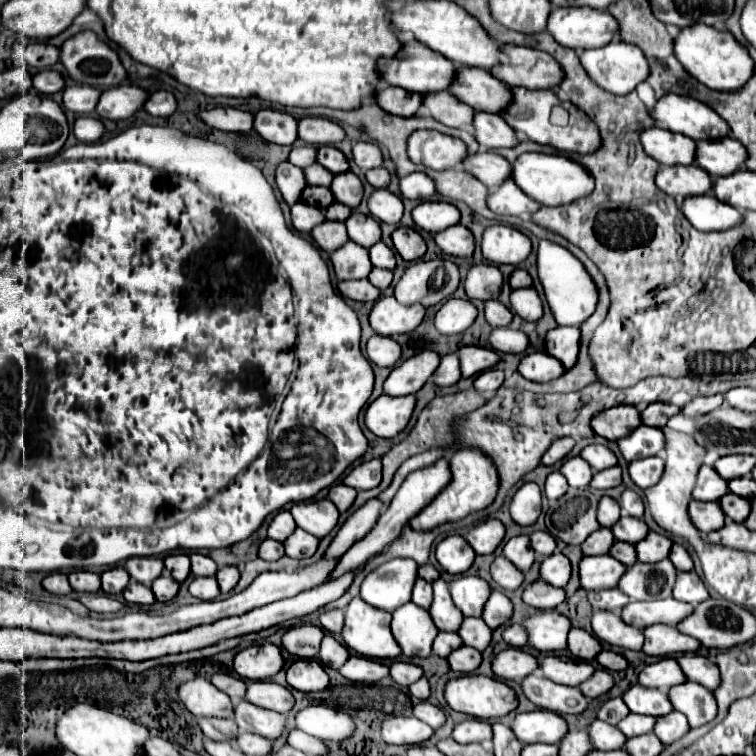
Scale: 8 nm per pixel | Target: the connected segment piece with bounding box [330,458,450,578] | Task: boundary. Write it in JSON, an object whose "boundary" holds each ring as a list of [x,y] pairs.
{"boundary":[[[438,458],[432,466],[424,466],[416,472],[410,472],[406,476],[406,480],[402,482],[400,490],[396,492],[396,496],[392,498],[392,502],[388,504],[388,508],[380,514],[376,526],[370,530],[370,534],[366,534],[360,542],[356,542],[338,562],[336,570],[330,574],[330,578],[338,578],[348,570],[358,570],[362,568],[372,556],[380,554],[388,544],[392,544],[400,534],[402,534],[402,526],[406,526],[414,516],[416,510],[422,510],[426,506],[426,502],[432,502],[432,498],[436,498],[436,494],[440,494],[440,490],[444,490],[444,486],[448,486],[448,458]]]}

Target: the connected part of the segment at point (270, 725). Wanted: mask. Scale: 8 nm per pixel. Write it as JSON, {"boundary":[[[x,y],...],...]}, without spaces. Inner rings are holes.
{"boundary":[[[246,700],[236,704],[234,720],[242,732],[252,732],[270,740],[280,738],[286,728],[286,716],[280,712],[264,710],[260,706],[252,706]]]}

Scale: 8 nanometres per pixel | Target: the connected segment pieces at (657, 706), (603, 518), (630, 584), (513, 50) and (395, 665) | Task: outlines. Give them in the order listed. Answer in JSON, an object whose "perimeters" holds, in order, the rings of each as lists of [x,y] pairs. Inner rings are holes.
{"perimeters":[[[[640,684],[632,686],[624,696],[626,706],[634,714],[650,714],[650,716],[664,716],[674,712],[672,702],[668,702],[666,692],[660,692],[656,688],[644,688]]],[[[604,496],[600,500],[600,506],[598,506],[598,522],[600,522],[600,526],[610,528],[618,520],[620,520],[620,504],[618,504],[618,500],[614,500],[610,496]]],[[[666,558],[656,564],[636,562],[620,578],[618,588],[632,600],[660,600],[672,596],[678,570]]],[[[502,46],[502,64],[490,72],[498,80],[506,82],[506,86],[524,86],[528,90],[552,90],[558,88],[560,80],[564,80],[562,66],[548,52],[526,46]]],[[[396,660],[392,662],[392,670],[390,670],[390,676],[394,682],[398,682],[400,686],[410,686],[412,682],[420,680],[424,674],[424,670],[412,662],[402,662],[402,660]]]]}

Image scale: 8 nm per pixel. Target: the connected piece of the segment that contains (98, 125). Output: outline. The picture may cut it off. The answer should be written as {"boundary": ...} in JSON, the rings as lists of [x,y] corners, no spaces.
{"boundary":[[[80,116],[74,124],[74,136],[80,142],[98,142],[104,134],[104,124],[96,116]]]}

